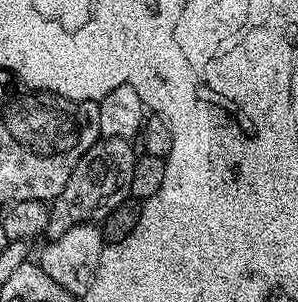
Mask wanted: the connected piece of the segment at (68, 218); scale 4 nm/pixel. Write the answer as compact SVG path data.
M99 137L97 142L80 156L76 168L72 168L72 176L68 176L68 184L64 184L64 192L49 203L50 219L45 232L47 239L64 236L73 226L85 226L104 220L121 202L130 198L132 188L132 172L136 161L136 153L125 138Z

